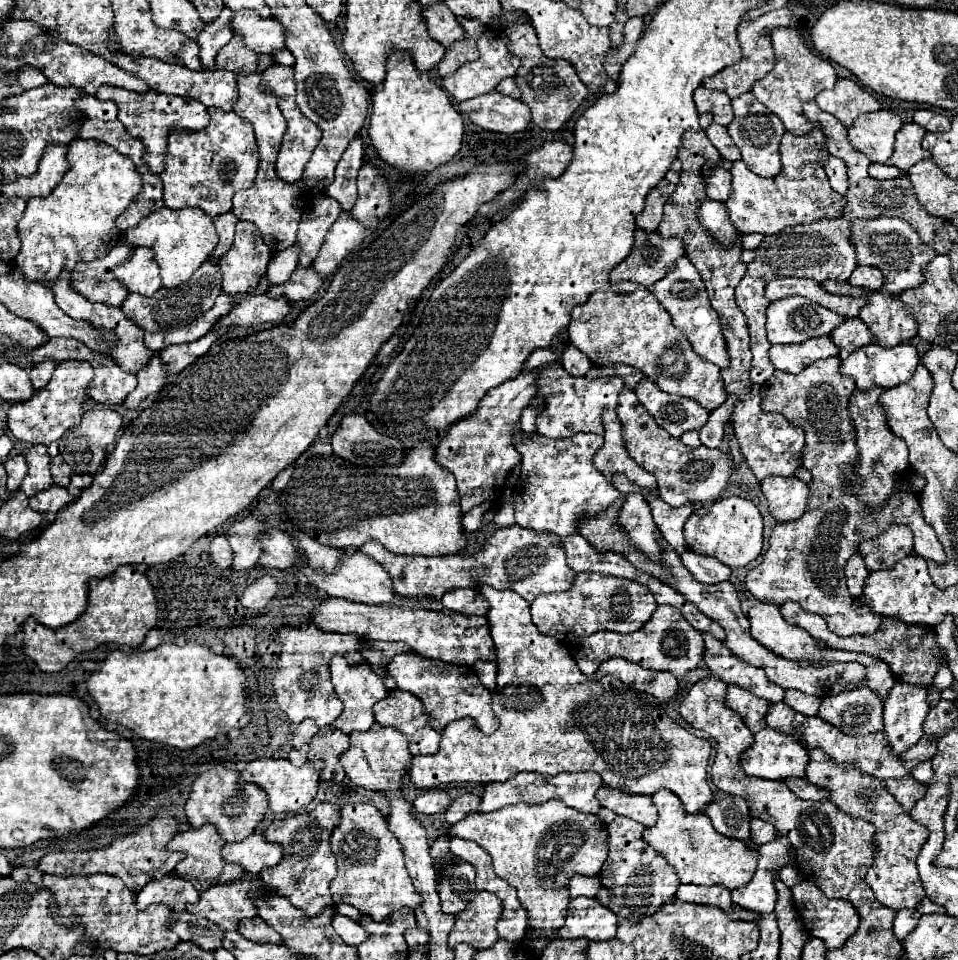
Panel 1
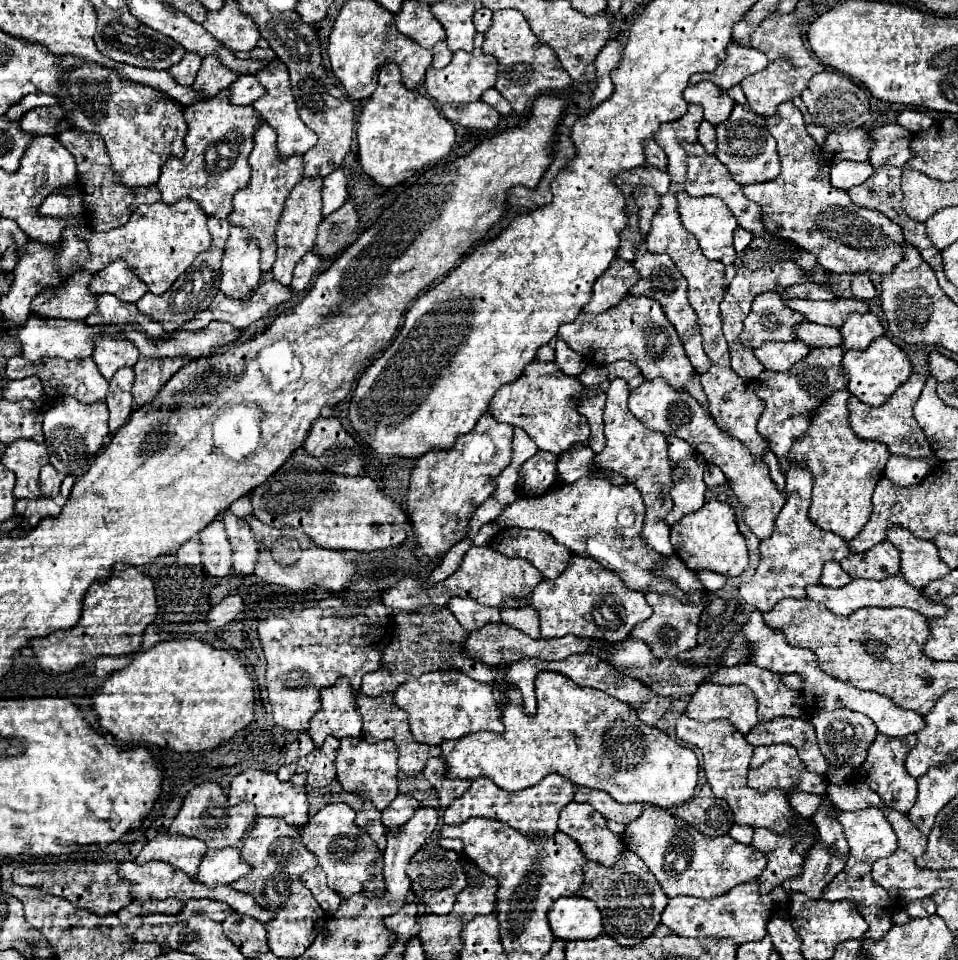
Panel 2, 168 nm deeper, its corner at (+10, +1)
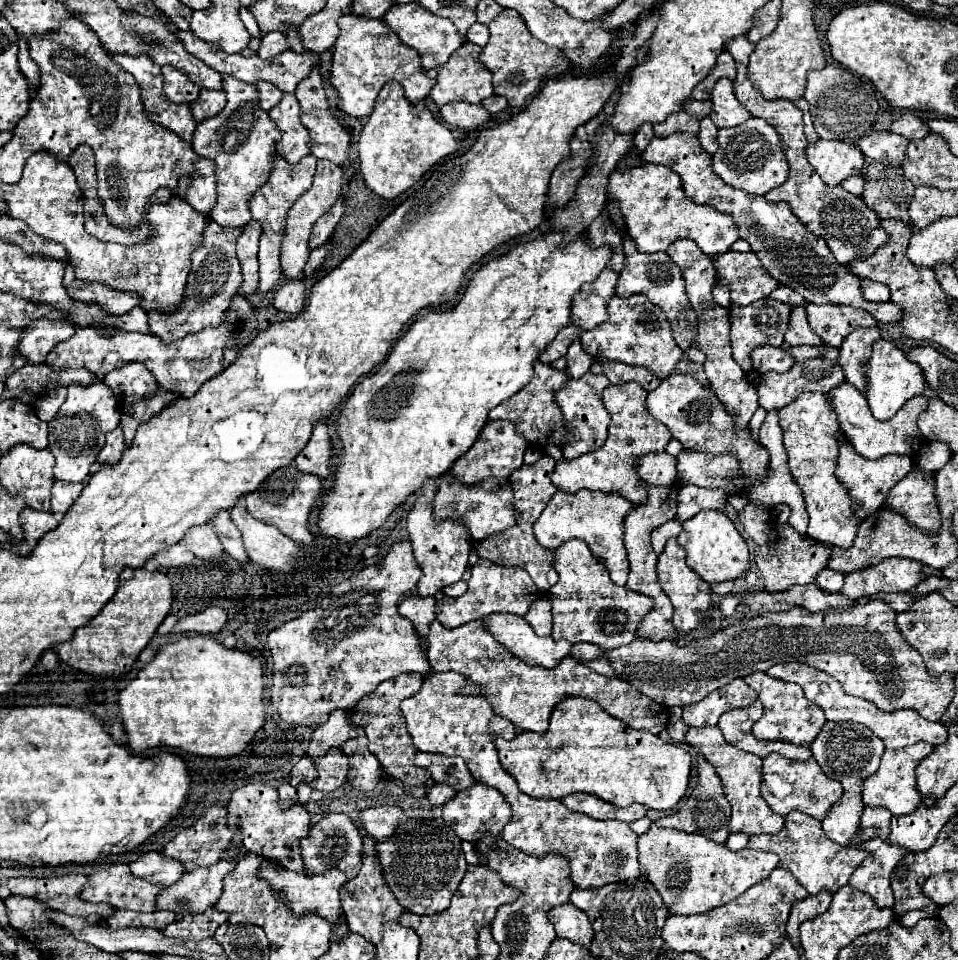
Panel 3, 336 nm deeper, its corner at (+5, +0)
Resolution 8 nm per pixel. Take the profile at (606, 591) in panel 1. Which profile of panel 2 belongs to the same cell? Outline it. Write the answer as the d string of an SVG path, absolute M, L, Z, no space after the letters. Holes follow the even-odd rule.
M572 555L560 577L542 581L530 601L540 615L540 633L544 639L578 635L604 641L622 641L632 633L636 623L652 615L652 607L646 603L642 591L630 591L616 577L616 573L604 569L594 559Z

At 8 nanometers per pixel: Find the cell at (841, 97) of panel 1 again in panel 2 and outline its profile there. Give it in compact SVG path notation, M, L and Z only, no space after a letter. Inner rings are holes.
M822 71L814 75L800 97L806 103L814 125L824 127L826 131L856 129L856 127L866 125L870 119L870 101L868 101L866 91L860 85L856 85L852 79L836 71Z

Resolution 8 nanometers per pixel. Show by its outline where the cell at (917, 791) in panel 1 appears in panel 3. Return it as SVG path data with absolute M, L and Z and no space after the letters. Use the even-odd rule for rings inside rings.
M917 742L901 750L885 750L879 770L871 774L863 784L863 802L867 806L885 806L895 816L911 814L921 804L921 794L917 794L915 786L915 768L919 760L923 760L931 750L933 746L929 746L927 742Z

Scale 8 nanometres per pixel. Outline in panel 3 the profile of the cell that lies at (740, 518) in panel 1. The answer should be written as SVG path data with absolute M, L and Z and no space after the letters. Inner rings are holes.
M701 510L693 518L683 522L683 532L677 536L677 542L687 552L687 564L695 570L707 584L717 584L725 580L735 580L745 576L751 568L747 542L741 538L733 522L721 510Z

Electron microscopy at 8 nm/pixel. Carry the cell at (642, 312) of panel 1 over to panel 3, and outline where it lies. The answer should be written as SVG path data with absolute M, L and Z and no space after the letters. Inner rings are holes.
M611 298L607 302L609 320L595 326L593 330L581 332L583 350L593 356L595 360L617 360L629 366L643 366L649 372L657 374L657 378L665 380L671 376L679 360L683 358L683 350L673 342L671 336L671 322L667 320L665 312L645 298Z

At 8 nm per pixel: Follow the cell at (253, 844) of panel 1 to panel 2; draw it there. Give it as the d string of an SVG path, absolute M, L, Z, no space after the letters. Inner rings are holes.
M210 849L198 867L198 873L192 877L196 883L204 883L208 887L218 887L226 883L234 883L244 873L248 873L248 865L240 861L238 849Z

